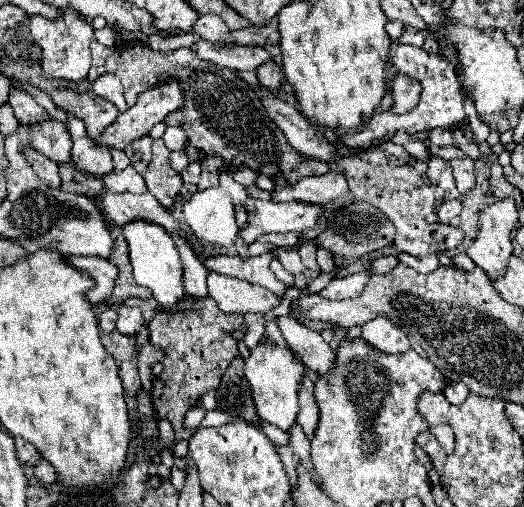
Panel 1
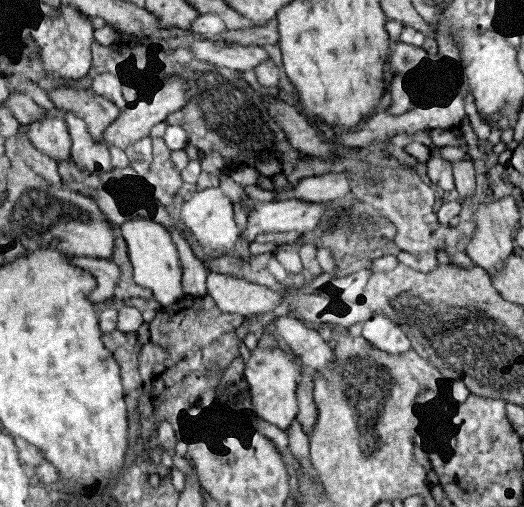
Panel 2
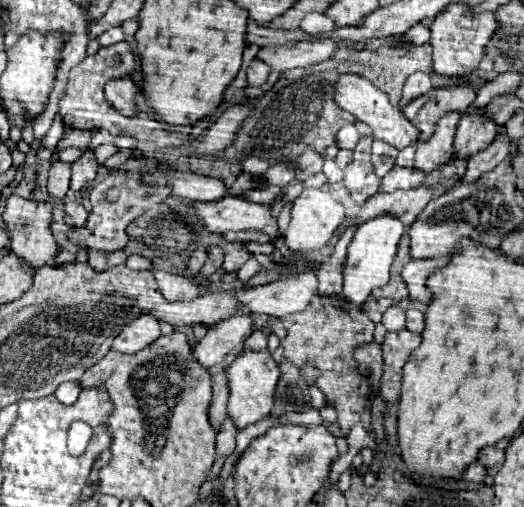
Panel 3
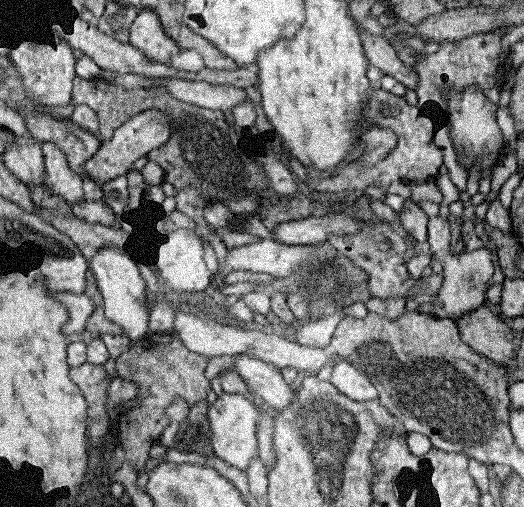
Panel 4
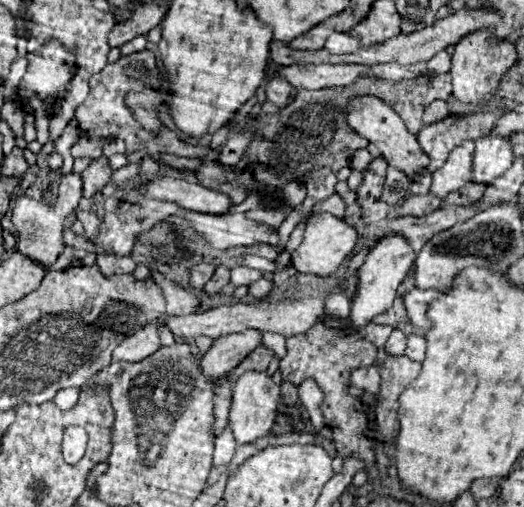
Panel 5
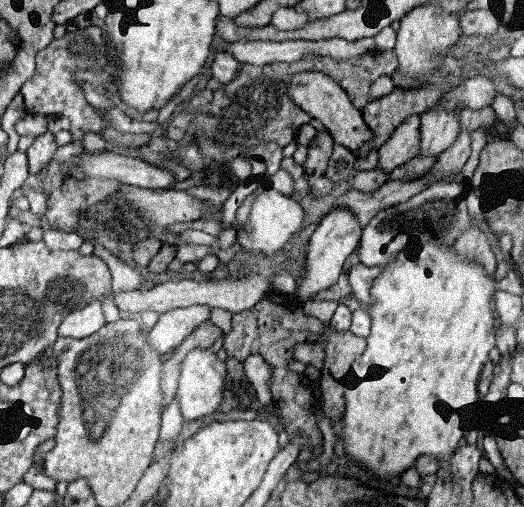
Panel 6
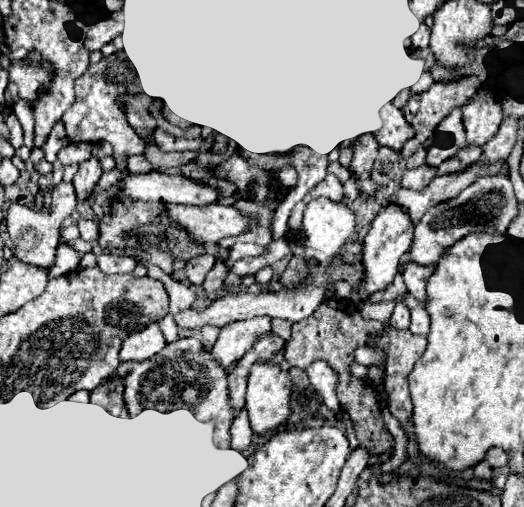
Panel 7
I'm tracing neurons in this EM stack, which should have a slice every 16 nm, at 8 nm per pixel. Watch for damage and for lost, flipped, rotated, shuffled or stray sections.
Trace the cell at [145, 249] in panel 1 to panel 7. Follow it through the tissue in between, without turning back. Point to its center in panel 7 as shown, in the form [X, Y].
[392, 233]

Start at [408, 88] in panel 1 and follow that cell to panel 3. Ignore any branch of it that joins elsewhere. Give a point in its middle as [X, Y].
[120, 94]

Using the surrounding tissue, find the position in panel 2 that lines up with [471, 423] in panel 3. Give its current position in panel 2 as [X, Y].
[52, 423]

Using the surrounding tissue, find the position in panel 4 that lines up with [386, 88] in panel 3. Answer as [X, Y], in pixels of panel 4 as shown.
[116, 123]

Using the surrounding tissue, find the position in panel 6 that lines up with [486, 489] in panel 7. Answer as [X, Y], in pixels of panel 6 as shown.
[411, 496]

